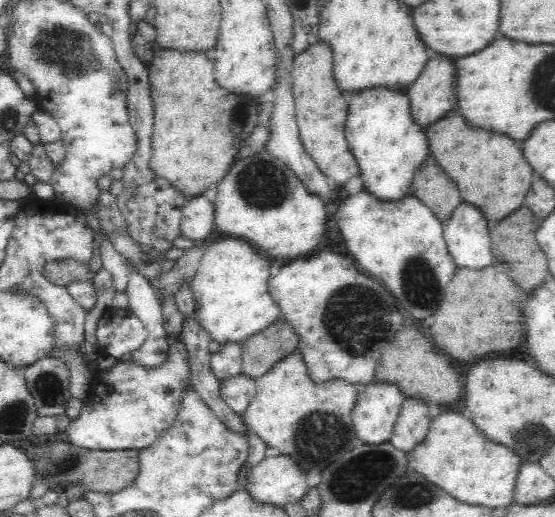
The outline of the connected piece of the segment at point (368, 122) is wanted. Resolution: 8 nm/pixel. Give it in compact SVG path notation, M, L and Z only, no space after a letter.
M377 89L346 98L348 104L345 138L356 160L363 191L385 204L395 204L411 196L416 171L429 157L425 130L412 123L406 93Z

